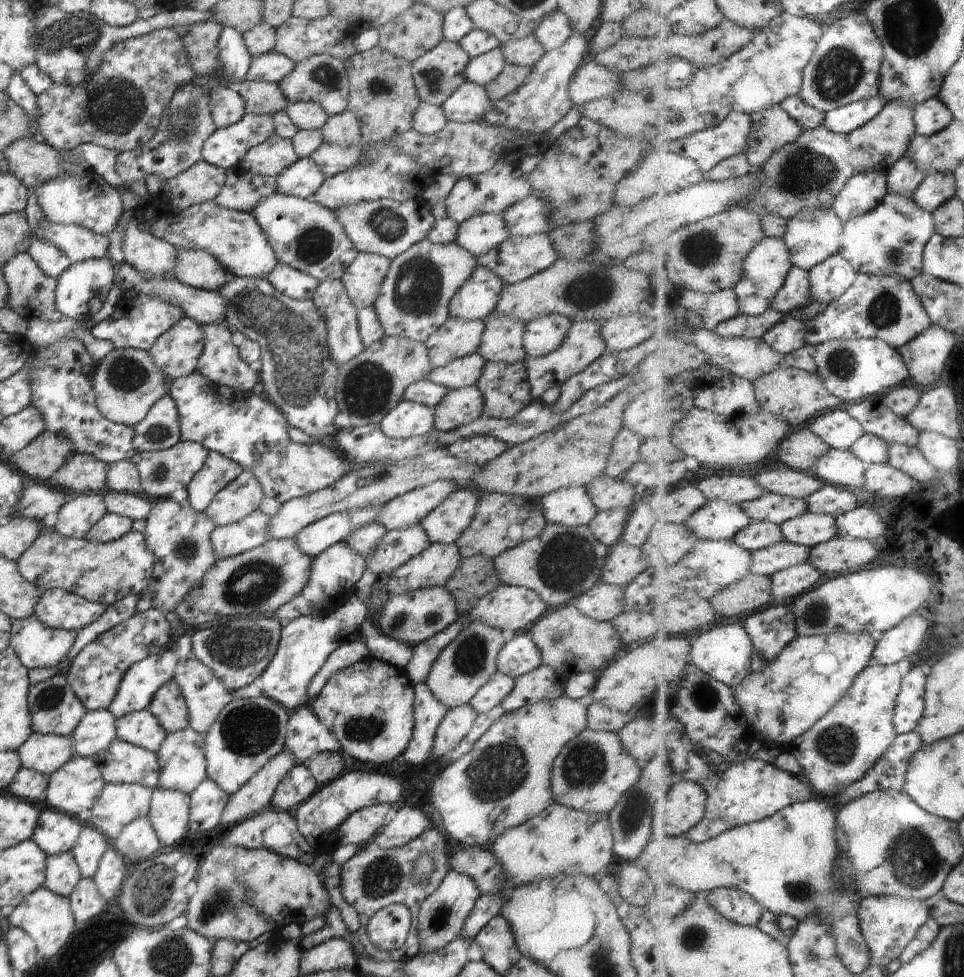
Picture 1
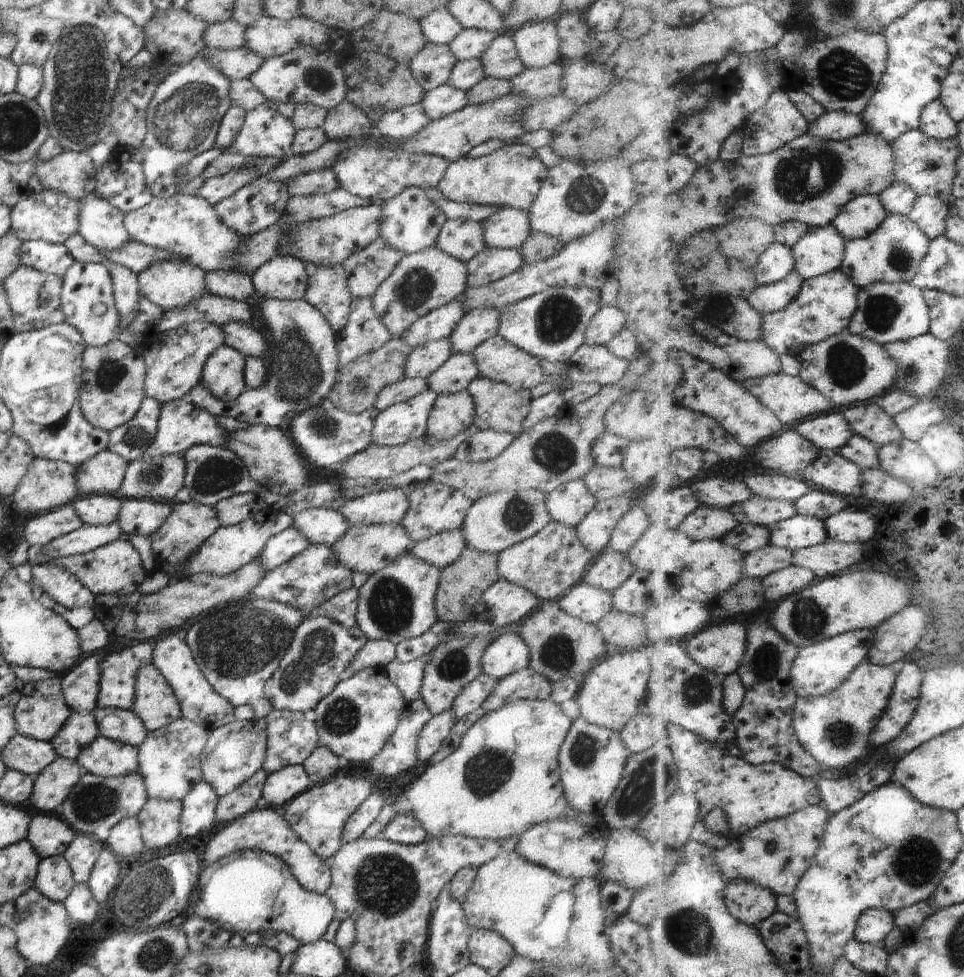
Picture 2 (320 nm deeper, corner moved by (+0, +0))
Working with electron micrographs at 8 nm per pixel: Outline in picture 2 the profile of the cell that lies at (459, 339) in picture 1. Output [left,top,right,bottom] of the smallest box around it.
[405,338,454,379]

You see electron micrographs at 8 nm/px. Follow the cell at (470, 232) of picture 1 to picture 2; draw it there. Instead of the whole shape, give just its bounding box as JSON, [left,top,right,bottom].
[483,207,532,249]

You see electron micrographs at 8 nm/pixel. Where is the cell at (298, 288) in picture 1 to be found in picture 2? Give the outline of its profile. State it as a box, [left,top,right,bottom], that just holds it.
[251,254,309,301]

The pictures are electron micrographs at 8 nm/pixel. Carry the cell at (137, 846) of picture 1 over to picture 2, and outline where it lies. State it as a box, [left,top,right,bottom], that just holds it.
[104,817,146,856]

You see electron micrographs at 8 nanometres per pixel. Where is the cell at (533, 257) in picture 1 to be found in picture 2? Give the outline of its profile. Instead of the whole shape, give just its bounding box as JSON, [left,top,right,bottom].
[466,246,524,288]

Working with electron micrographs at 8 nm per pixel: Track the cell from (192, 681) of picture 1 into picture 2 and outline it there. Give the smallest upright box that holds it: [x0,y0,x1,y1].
[152,631,234,732]

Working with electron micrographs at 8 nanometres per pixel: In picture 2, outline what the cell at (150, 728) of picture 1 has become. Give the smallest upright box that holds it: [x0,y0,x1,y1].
[95,707,147,747]

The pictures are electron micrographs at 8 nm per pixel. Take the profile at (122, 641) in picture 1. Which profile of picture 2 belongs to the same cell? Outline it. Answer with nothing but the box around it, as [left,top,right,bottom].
[61,655,104,713]

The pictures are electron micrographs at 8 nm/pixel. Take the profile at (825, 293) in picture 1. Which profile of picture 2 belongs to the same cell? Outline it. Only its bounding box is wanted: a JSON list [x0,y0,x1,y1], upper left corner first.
[764,270,861,357]

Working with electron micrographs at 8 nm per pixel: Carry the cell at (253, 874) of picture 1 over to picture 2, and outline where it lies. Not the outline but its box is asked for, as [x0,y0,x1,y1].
[195,850,335,945]

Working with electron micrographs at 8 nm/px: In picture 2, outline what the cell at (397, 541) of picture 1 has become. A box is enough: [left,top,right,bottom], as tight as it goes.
[330,523,414,576]

